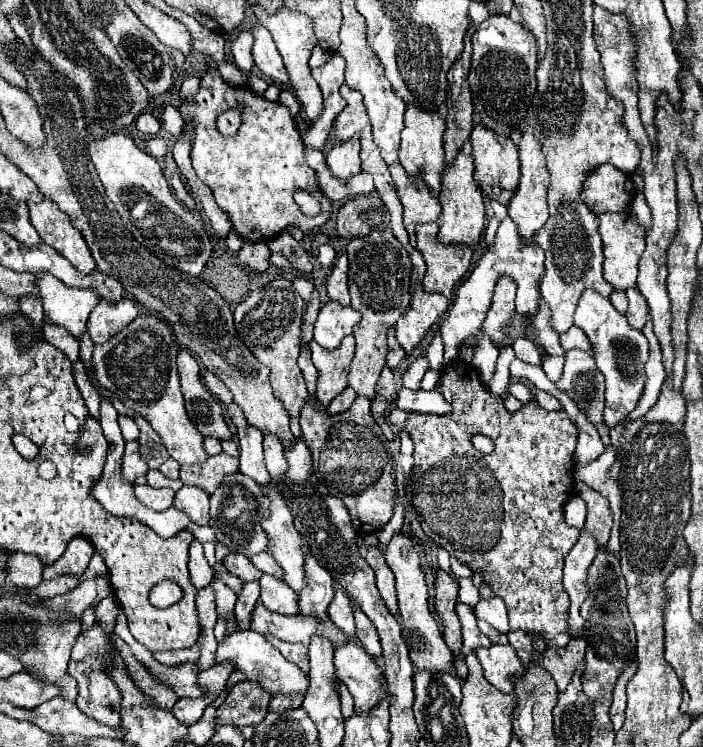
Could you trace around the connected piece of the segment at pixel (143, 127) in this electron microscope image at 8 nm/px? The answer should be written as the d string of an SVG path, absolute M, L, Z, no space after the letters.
M142 113L136 119L136 129L140 133L144 133L144 135L156 135L160 131L160 123L158 123L158 119L152 113Z

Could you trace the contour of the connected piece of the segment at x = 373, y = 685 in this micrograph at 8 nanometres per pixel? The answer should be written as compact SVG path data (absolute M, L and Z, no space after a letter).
M350 641L334 649L334 663L338 679L348 687L354 697L356 709L370 709L382 699L382 681L378 681L380 669L372 657L364 653L362 645Z

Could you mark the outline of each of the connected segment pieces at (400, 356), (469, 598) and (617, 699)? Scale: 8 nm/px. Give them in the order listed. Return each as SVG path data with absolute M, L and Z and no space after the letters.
M390 329L390 333L388 333L388 367L394 371L404 361L404 357L406 357L406 353L394 337L394 329Z
M458 579L458 585L460 585L460 593L458 593L458 599L470 607L474 607L478 601L480 601L480 593L478 589L474 587L472 579Z
M632 661L632 665L628 665L628 669L618 679L618 685L614 687L614 701L610 707L610 719L612 719L612 725L616 731L624 723L624 709L626 709L626 693L624 691L626 691L626 681L630 681L632 675L634 675L634 661Z

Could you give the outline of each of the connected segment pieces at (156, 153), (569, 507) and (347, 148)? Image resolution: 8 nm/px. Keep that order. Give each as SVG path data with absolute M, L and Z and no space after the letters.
M152 137L148 141L144 141L144 149L148 155L156 157L156 159L164 159L168 153L168 139L162 137Z
M578 495L570 497L570 501L564 505L564 517L566 517L568 525L582 529L584 521L586 521L586 503L582 501L582 497L578 497Z
M350 141L350 145L334 145L326 155L326 165L334 177L346 181L352 175L360 173L360 157L358 157L358 141Z

